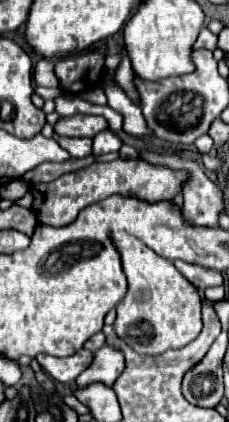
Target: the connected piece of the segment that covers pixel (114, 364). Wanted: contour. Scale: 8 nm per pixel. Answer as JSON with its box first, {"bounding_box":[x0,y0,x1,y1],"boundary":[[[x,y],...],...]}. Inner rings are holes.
{"bounding_box":[75,346,123,388],"boundary":[[[103,346],[95,352],[95,362],[75,380],[75,386],[85,388],[89,384],[99,382],[111,388],[123,370],[123,354],[119,354],[119,350],[111,350],[111,346]]]}

